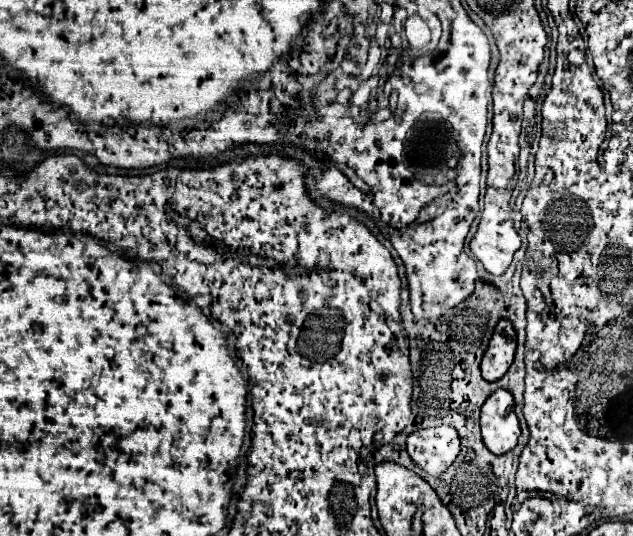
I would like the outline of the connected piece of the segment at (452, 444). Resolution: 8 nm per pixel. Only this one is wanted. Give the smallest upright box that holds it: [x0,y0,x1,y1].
[408,426,460,476]

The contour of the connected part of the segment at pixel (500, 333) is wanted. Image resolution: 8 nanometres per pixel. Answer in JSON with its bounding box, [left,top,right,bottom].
[482,320,516,382]

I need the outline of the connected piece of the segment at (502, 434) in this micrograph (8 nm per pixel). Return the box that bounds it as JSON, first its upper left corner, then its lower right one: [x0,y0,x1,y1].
[480,390,520,454]

